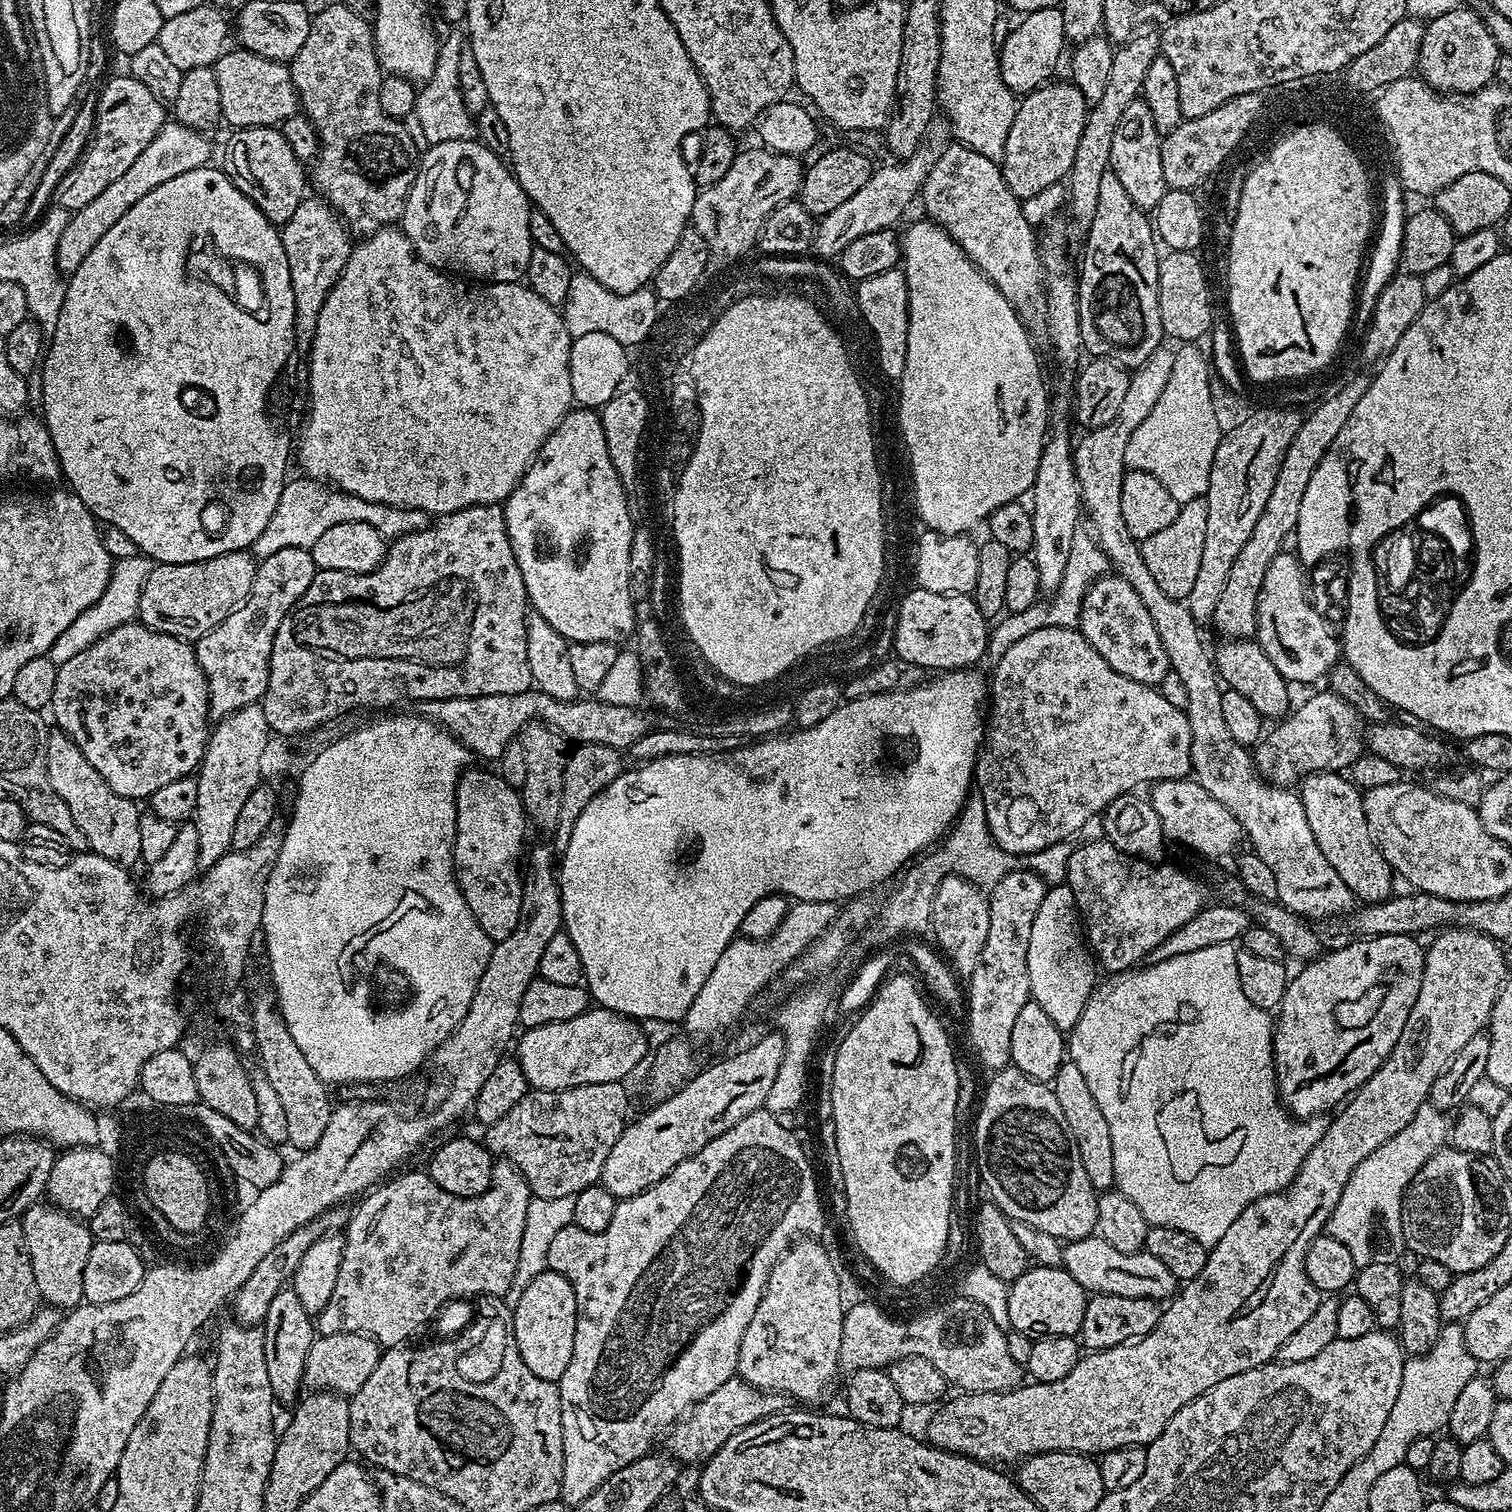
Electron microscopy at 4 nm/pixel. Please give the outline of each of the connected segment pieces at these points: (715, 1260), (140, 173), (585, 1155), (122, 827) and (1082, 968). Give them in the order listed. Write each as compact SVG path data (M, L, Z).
M767 1107L759 1108L756 1112L751 1112L742 1117L736 1125L730 1130L726 1130L718 1138L714 1138L706 1146L702 1146L702 1150L698 1150L698 1154L694 1154L690 1158L686 1158L686 1162L678 1162L678 1166L674 1166L674 1170L670 1170L670 1174L666 1174L666 1178L662 1178L662 1182L658 1182L654 1186L650 1186L646 1190L642 1190L633 1196L626 1196L616 1201L616 1209L614 1210L614 1218L610 1218L610 1226L606 1226L606 1230L601 1232L591 1232L590 1230L582 1230L573 1224L567 1224L562 1230L558 1230L558 1235L550 1241L550 1254L548 1255L549 1269L558 1274L562 1274L572 1283L574 1290L574 1298L576 1299L576 1329L574 1330L574 1354L570 1366L566 1366L566 1374L562 1374L560 1379L560 1405L562 1406L562 1446L564 1447L564 1477L562 1478L562 1486L560 1494L568 1506L580 1504L586 1498L590 1498L590 1494L594 1494L594 1490L598 1490L598 1486L602 1486L602 1482L606 1482L606 1478L610 1478L610 1474L614 1474L618 1470L622 1470L622 1466L630 1466L630 1462L634 1462L638 1458L649 1455L652 1443L656 1439L663 1437L668 1429L680 1419L681 1416L687 1413L689 1408L693 1408L699 1400L706 1398L706 1394L714 1394L714 1390L718 1390L718 1386L722 1386L722 1382L733 1379L737 1375L736 1367L738 1366L738 1350L742 1346L742 1334L746 1334L746 1326L750 1326L750 1318L754 1318L754 1310L758 1310L758 1302L764 1293L766 1282L770 1278L770 1270L780 1260L780 1257L788 1251L790 1245L797 1238L812 1238L824 1228L824 1212L826 1216L826 1208L820 1205L820 1192L816 1189L816 1176L812 1173L812 1164L808 1161L808 1156L804 1153L802 1145L796 1141L797 1133L792 1130L786 1130L785 1127L778 1126L775 1122L773 1113L769 1112Z
M165 122L158 130L154 142L138 154L138 158L130 165L130 170L122 174L122 178L110 182L94 202L86 202L77 212L71 213L66 222L66 228L62 231L62 236L58 239L56 246L56 266L61 273L70 274L82 266L82 258L94 250L98 238L138 202L138 198L146 198L154 186L162 186L162 182L170 182L170 178L178 178L178 174L186 174L186 170L198 170L209 163L212 156L212 144L207 140L205 133L199 128L191 128L185 124L175 122Z
M619 1080L574 1086L557 1092L529 1090L508 1113L502 1114L498 1122L487 1125L485 1136L482 1136L493 1157L508 1160L526 1178L528 1188L538 1198L576 1197L586 1186L597 1183L602 1174L602 1166L606 1166L606 1158L614 1142L622 1134L624 1125L629 1123L628 1092Z
M49 731L46 742L46 774L50 778L50 786L54 786L54 794L66 802L74 822L78 822L78 830L86 834L89 849L102 858L110 858L110 862L132 866L140 860L141 835L140 817L142 815L137 801L114 794L110 786L106 786L106 778L86 762L86 754L78 750L78 746L62 731Z
M1066 882L1051 885L1042 898L1042 906L1038 906L1034 926L1030 926L1028 973L1031 999L1036 1000L1042 1010L1046 1010L1054 1026L1070 1030L1078 1022L1097 987L1096 968L1098 964L1086 943L1074 890L1070 890Z

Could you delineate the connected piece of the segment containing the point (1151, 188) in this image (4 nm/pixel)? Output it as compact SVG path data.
M1143 98L1130 102L1114 132L1108 167L1118 178L1118 182L1122 182L1126 194L1130 194L1130 202L1145 210L1154 210L1170 190L1162 174L1161 139L1154 126L1154 117L1150 114L1150 106Z

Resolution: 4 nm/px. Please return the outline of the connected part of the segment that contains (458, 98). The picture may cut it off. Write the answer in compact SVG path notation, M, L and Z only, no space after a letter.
M444 22L441 25L437 31L434 72L421 85L414 110L414 118L418 120L420 130L429 145L477 137L475 117L473 113L466 110L465 103L462 101L461 88L458 86L458 61L461 58L461 50L466 46L466 38L459 25L450 22Z

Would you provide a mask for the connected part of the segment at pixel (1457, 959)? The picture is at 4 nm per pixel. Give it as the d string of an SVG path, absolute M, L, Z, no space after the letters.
M1446 928L1437 931L1432 938L1432 945L1429 943L1424 953L1424 977L1418 998L1410 1010L1410 1018L1406 1018L1406 1026L1402 1026L1402 1038L1398 1038L1384 1065L1328 1120L1328 1129L1318 1146L1306 1154L1291 1184L1282 1192L1250 1202L1250 1206L1234 1218L1230 1230L1222 1234L1218 1243L1211 1245L1202 1274L1187 1281L1167 1301L1158 1326L1133 1343L1107 1348L1104 1352L1089 1351L1074 1370L1058 1382L1024 1382L1009 1392L956 1394L952 1401L941 1403L929 1418L927 1443L981 1462L1020 1462L1039 1452L1103 1454L1131 1444L1147 1446L1166 1430L1166 1422L1170 1422L1182 1406L1191 1404L1204 1392L1218 1386L1218 1382L1226 1382L1226 1378L1234 1378L1234 1374L1275 1361L1282 1342L1286 1342L1320 1305L1322 1293L1310 1282L1304 1260L1308 1257L1309 1244L1327 1229L1328 1219L1342 1198L1346 1182L1368 1155L1406 1130L1418 1110L1429 1103L1434 1082L1452 1065L1462 1046L1466 1046L1474 1034L1485 1031L1492 1019L1494 1002L1506 983L1506 952L1492 937L1469 928Z

